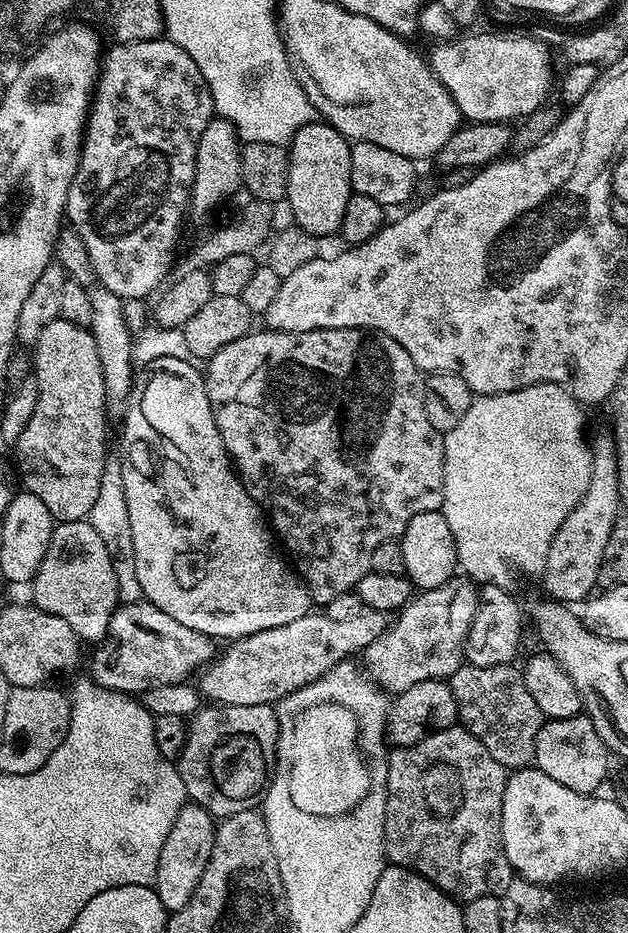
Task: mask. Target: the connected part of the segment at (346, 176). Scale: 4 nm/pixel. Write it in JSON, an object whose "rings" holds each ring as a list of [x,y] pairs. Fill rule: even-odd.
{"rings":[[[326,122],[302,126],[290,142],[289,174],[286,205],[292,211],[295,227],[317,238],[335,237],[342,226],[346,202],[352,197],[350,182],[350,150],[352,144],[338,129]]]}

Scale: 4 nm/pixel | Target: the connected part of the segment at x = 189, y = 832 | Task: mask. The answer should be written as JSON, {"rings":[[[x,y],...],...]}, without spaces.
{"rings":[[[191,802],[185,803],[178,818],[174,818],[174,826],[170,826],[166,842],[162,842],[162,854],[158,854],[158,870],[154,881],[156,893],[165,912],[177,912],[182,910],[182,906],[186,906],[186,902],[190,902],[202,878],[202,870],[206,870],[206,862],[214,846],[216,826],[217,821],[205,808]]]}

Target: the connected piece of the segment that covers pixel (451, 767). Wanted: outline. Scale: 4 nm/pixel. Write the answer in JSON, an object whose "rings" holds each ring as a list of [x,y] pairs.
{"rings":[[[463,726],[435,732],[419,740],[417,744],[393,747],[388,753],[388,801],[384,827],[385,857],[397,868],[408,868],[412,872],[417,872],[419,876],[425,876],[434,886],[438,886],[447,896],[451,896],[457,902],[467,902],[487,896],[503,896],[514,878],[510,862],[506,858],[506,850],[502,846],[502,798],[506,794],[508,777],[509,773],[506,769],[498,762],[494,762],[494,758],[490,758],[490,750],[486,750],[486,746],[482,746],[482,742],[478,742],[478,738],[474,738],[474,734],[467,732]]]}

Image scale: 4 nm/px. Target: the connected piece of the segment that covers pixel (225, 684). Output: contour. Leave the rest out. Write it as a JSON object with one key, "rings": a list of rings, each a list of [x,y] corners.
{"rings":[[[365,608],[362,614],[354,618],[330,618],[320,610],[309,610],[302,618],[294,622],[286,622],[286,626],[274,626],[270,630],[258,630],[249,636],[242,636],[233,640],[228,648],[213,656],[209,664],[199,669],[200,684],[198,691],[205,701],[215,702],[217,705],[233,704],[234,706],[258,706],[259,704],[275,705],[276,701],[286,698],[294,690],[322,678],[334,666],[343,660],[363,653],[379,635],[389,628],[389,613],[379,612],[373,608]]]}

